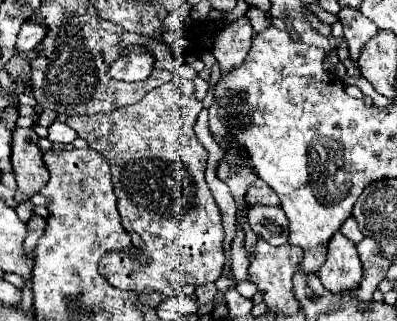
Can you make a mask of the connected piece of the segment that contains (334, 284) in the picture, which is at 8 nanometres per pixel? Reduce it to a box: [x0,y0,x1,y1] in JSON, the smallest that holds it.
[318,232,362,292]

